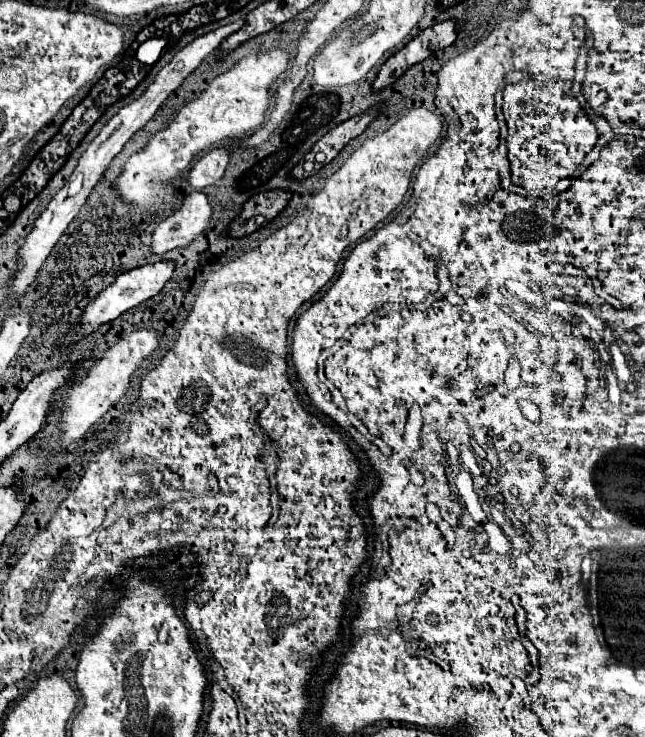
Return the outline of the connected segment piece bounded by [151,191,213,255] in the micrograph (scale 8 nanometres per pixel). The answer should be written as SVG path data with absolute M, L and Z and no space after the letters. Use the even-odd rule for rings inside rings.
M191 191L179 209L165 217L151 237L151 253L161 255L177 247L189 245L201 235L211 219L211 205L201 191Z

